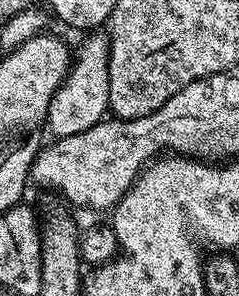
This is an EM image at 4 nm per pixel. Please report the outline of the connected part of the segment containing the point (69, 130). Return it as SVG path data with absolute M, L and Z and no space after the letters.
M91 31L84 37L87 38L80 43L79 49L77 45L74 50L71 70L67 72L67 77L63 80L59 90L51 96L45 129L52 138L81 135L81 131L89 131L89 127L104 120L109 113L109 51L111 43L108 34L103 31Z

